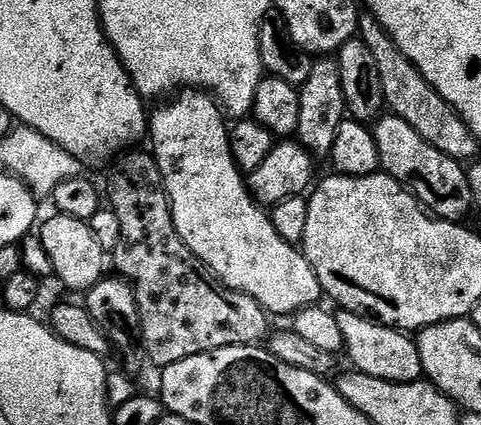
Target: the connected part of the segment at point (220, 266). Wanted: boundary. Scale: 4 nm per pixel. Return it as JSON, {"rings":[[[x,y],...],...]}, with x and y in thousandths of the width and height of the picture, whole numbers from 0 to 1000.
{"rings":[[[378,214],[353,235],[337,242],[347,242],[347,247],[337,247],[322,266],[318,259],[318,264],[310,268],[308,334],[312,332],[314,344],[310,341],[310,348],[328,379],[328,391],[337,405],[337,419],[345,433],[345,454],[353,464],[358,515],[366,525],[366,544],[374,553],[374,562],[383,562],[383,572],[389,581],[395,584],[395,588],[399,588],[399,593],[405,595],[405,600],[410,600],[476,680],[489,680],[507,694],[516,694],[524,704],[532,704],[532,713],[541,713],[541,722],[551,727],[555,739],[572,741],[570,736],[597,736],[597,741],[609,741],[624,734],[628,727],[636,727],[642,718],[663,715],[674,699],[669,668],[665,666],[665,656],[657,656],[657,638],[640,619],[636,598],[628,593],[620,576],[603,576],[586,560],[582,544],[574,544],[574,534],[565,525],[559,499],[528,471],[528,461],[520,454],[514,419],[497,402],[491,393],[491,384],[482,374],[474,285],[466,273],[464,259],[457,254],[455,240],[426,214]]]}

